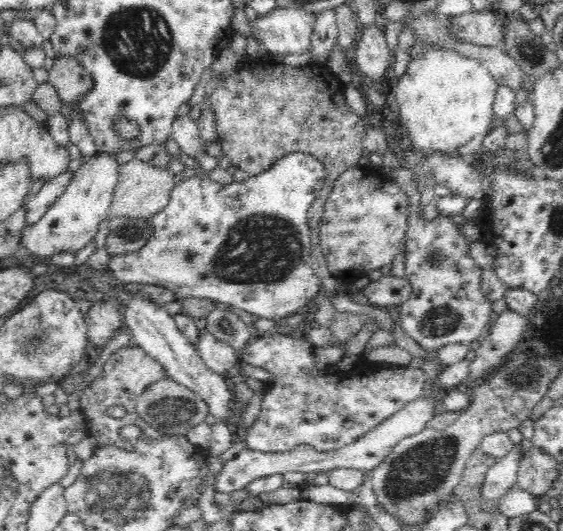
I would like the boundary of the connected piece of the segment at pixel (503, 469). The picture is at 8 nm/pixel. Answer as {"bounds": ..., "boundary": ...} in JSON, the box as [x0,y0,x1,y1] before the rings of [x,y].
{"bounds":[481,443,524,502],"boundary":[[[516,443],[506,456],[488,468],[481,489],[488,502],[493,502],[509,485],[517,481],[523,454],[524,447],[521,443]]]}

